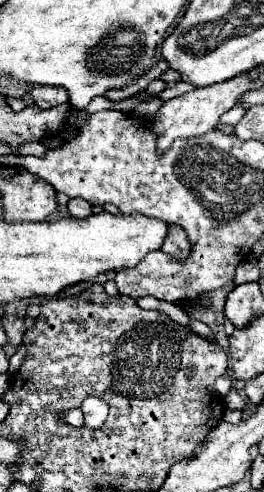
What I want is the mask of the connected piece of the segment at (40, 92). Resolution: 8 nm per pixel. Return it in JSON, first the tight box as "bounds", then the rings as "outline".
{"bounds":[30,87,68,109],"outline":[[[34,87],[30,95],[40,109],[50,109],[68,101],[68,91],[62,87]]]}

